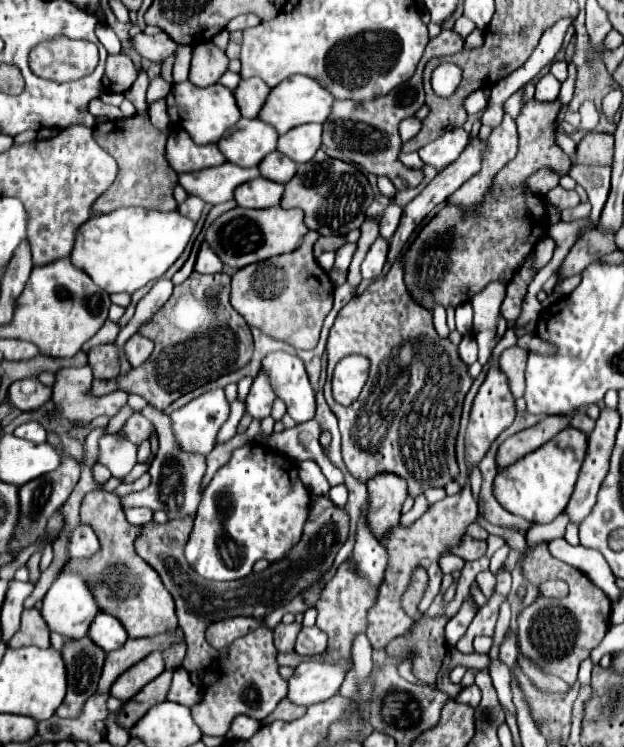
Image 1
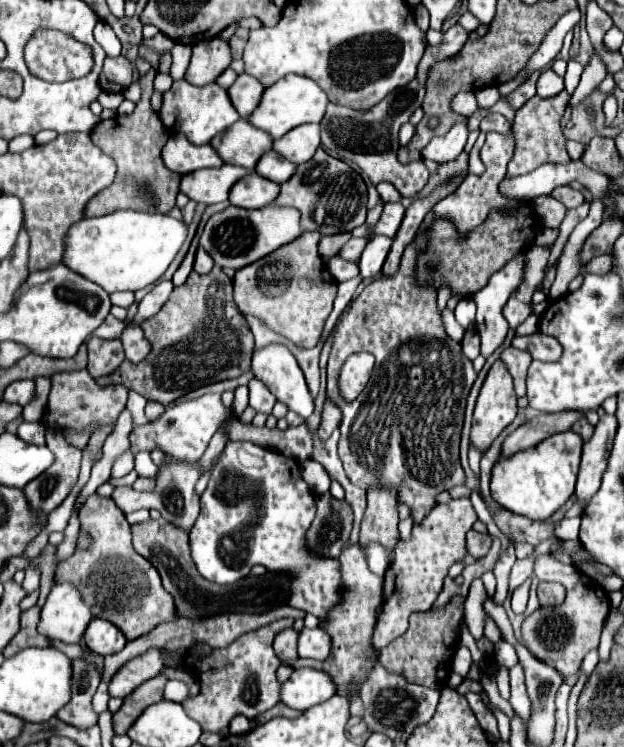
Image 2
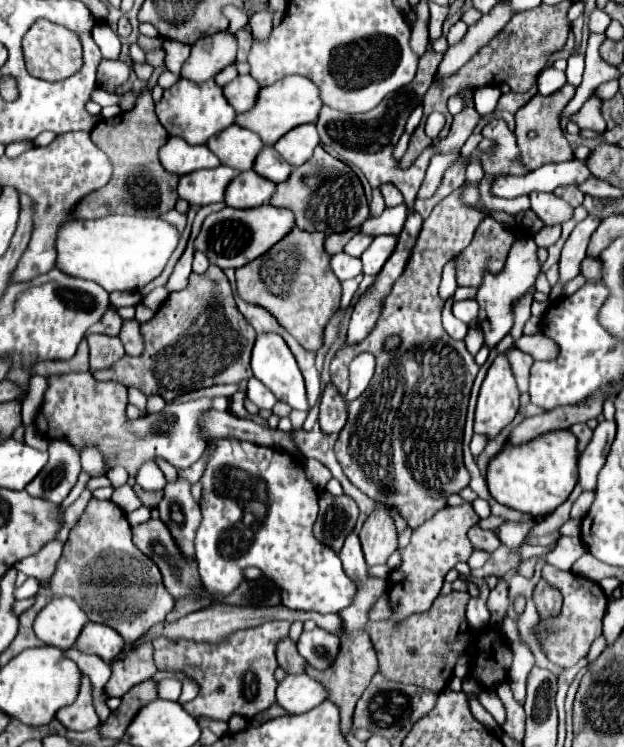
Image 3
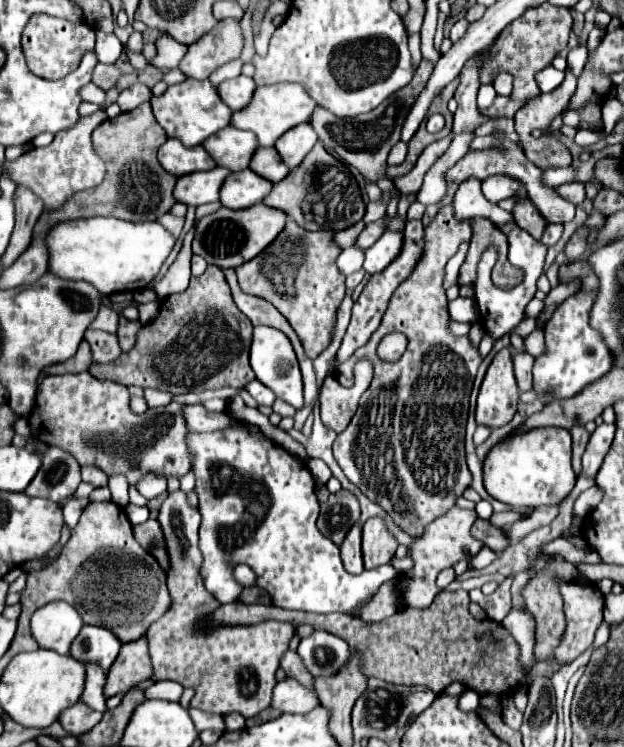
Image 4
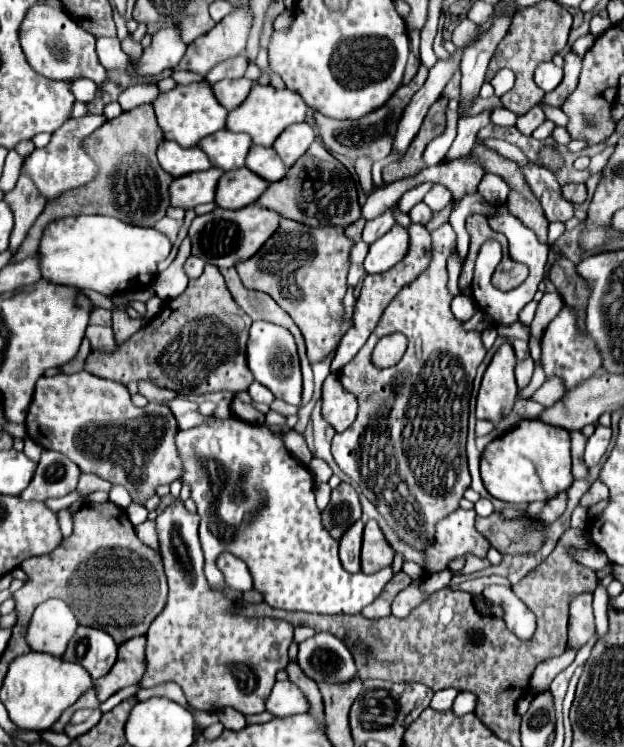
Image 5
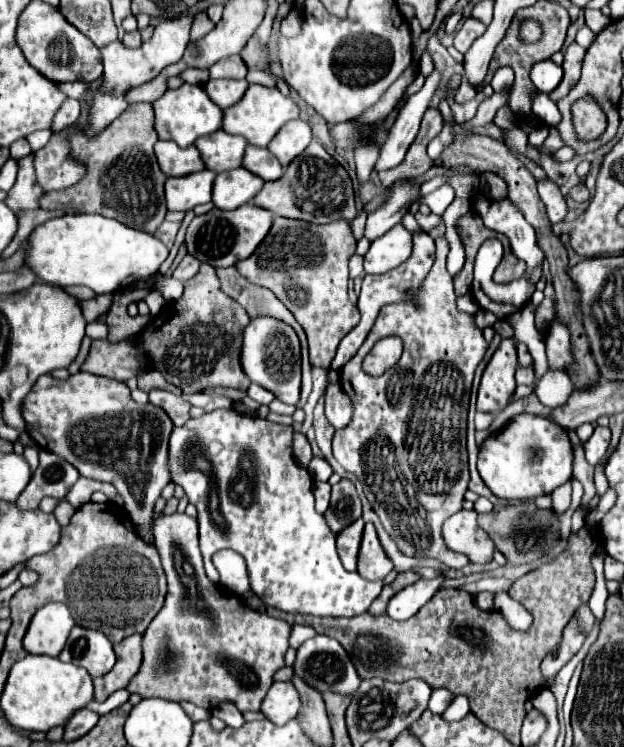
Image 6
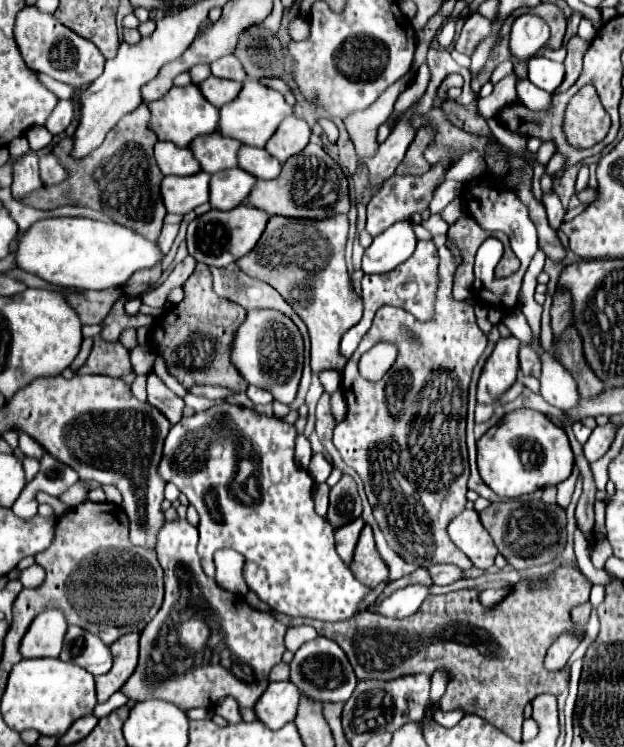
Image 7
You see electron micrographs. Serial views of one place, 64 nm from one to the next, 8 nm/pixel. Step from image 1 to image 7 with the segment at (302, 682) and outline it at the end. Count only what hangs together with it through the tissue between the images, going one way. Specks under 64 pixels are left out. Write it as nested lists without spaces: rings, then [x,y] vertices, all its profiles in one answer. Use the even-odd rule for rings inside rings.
[[[270,682],[264,696],[256,704],[258,720],[268,724],[268,728],[278,730],[292,722],[298,710],[300,690],[292,682]]]

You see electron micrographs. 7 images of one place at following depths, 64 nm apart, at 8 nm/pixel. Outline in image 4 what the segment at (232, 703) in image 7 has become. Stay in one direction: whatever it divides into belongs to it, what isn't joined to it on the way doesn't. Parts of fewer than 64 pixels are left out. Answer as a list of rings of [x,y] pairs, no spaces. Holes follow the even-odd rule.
[[[234,712],[232,716],[224,716],[224,722],[226,722],[226,730],[242,730],[242,728],[246,728],[246,718],[240,716],[238,712]]]

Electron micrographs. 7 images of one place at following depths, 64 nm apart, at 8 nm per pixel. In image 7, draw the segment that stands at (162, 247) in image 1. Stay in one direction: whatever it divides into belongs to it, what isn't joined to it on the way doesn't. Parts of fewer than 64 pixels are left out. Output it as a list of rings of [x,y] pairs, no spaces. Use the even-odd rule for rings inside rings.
[[[48,218],[36,222],[20,240],[16,262],[22,270],[40,276],[56,286],[78,286],[86,290],[106,290],[124,286],[130,276],[144,268],[154,268],[164,258],[156,242],[116,222],[92,218]]]

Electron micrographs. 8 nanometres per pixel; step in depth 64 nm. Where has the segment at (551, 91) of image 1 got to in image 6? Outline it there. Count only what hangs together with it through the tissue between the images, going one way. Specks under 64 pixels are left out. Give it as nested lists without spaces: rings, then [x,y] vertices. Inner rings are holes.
[[[542,60],[532,66],[530,78],[540,92],[550,94],[562,80],[562,68],[556,66],[552,60]]]

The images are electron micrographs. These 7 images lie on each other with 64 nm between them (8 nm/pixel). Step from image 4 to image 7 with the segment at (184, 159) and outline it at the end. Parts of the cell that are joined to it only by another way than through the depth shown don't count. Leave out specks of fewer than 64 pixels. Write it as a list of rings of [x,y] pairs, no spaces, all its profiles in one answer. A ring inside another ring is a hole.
[[[158,142],[154,146],[154,158],[164,176],[192,176],[200,172],[200,164],[196,162],[190,148],[178,148],[172,142]]]

